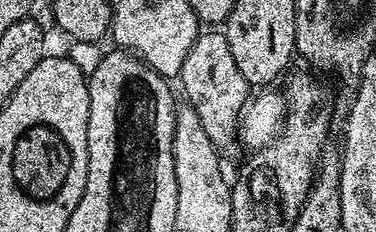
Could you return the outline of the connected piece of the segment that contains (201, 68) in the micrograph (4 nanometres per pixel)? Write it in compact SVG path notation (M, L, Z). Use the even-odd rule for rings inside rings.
M199 31L196 42L192 42L192 50L188 50L188 58L184 58L181 80L182 92L186 95L183 97L193 106L214 147L225 150L236 144L242 109L248 103L252 88L246 83L244 74L240 74L236 61L232 58L232 50L228 47L225 31Z

